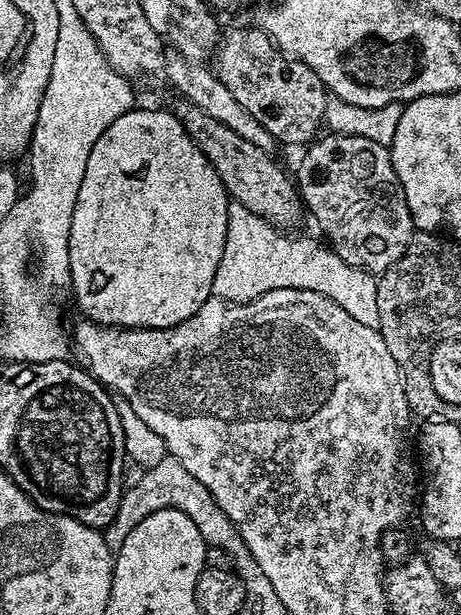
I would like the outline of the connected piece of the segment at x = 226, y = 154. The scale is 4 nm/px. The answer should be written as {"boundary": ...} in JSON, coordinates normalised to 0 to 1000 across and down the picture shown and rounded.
{"boundary":[[[403,163],[382,164],[375,184],[393,195],[393,202],[416,228],[445,247],[453,267],[479,286],[479,299],[488,299],[495,317],[521,328],[540,345],[566,351],[584,364],[603,367],[616,377],[631,377],[655,354],[662,354],[657,324],[649,320],[649,306],[638,288],[631,289],[588,259],[581,246],[557,241],[557,234],[540,234],[540,228],[514,221],[505,208],[488,208],[479,195],[462,195],[447,182],[436,182],[427,169]]]}

